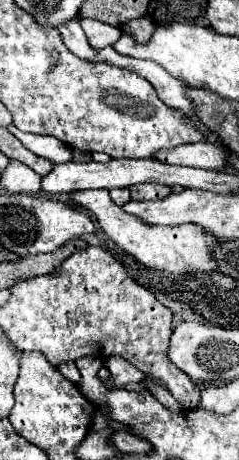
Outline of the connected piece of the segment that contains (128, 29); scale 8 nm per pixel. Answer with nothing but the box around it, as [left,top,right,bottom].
[121,17,155,43]

